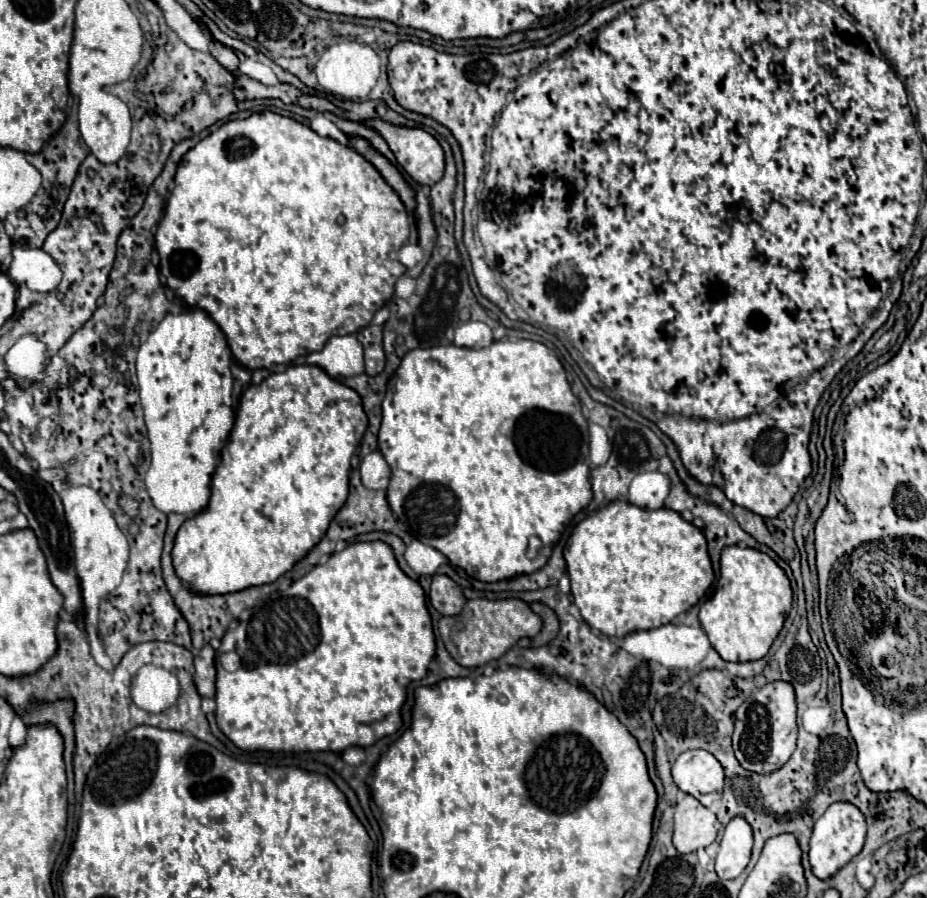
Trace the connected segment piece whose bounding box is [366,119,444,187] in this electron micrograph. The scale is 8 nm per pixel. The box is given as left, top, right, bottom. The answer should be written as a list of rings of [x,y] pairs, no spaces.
[[[372,119],[372,121],[366,121],[366,125],[374,127],[384,139],[386,143],[390,145],[392,153],[396,155],[396,161],[398,165],[420,185],[436,185],[442,175],[444,175],[444,151],[440,147],[440,143],[430,135],[426,133],[424,129],[406,129],[406,127],[396,127],[396,125],[390,125],[390,123],[384,123],[380,119]]]

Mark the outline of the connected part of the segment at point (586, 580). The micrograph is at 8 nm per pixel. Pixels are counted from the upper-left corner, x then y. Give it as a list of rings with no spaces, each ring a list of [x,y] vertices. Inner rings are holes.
[[[616,501],[616,503],[610,503],[608,507],[588,515],[584,521],[580,521],[566,545],[564,545],[564,559],[566,559],[566,567],[568,567],[568,575],[570,575],[570,589],[572,589],[572,601],[574,605],[580,609],[580,615],[582,619],[596,631],[608,635],[608,637],[616,637],[616,639],[622,639],[626,637],[628,633],[634,633],[634,631],[646,631],[646,629],[656,629],[656,627],[662,627],[666,623],[672,623],[678,615],[690,611],[698,599],[708,591],[708,587],[712,585],[714,581],[714,571],[712,571],[712,563],[710,563],[710,557],[708,557],[708,549],[706,549],[706,539],[702,535],[700,529],[696,529],[692,523],[684,521],[676,511],[672,509],[656,509],[656,511],[648,511],[648,509],[640,509],[628,501]]]

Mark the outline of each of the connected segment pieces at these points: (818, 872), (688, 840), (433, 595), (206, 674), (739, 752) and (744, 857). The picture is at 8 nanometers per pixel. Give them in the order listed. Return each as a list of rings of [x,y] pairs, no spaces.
[[[832,803],[826,813],[816,821],[812,837],[810,837],[810,851],[808,861],[812,867],[812,873],[818,879],[830,879],[836,875],[842,867],[850,863],[852,857],[856,857],[864,845],[866,837],[866,823],[862,813],[852,803]]]
[[[684,795],[674,811],[672,843],[682,855],[708,847],[716,839],[716,815],[692,795]]]
[[[446,575],[432,577],[428,599],[440,615],[458,615],[466,601],[462,595],[462,589]]]
[[[202,647],[196,657],[194,657],[194,683],[196,683],[196,691],[200,693],[200,697],[214,697],[216,691],[216,665],[214,665],[214,649]]]
[[[784,681],[768,683],[756,689],[734,715],[734,735],[732,747],[734,755],[746,771],[768,775],[778,771],[796,749],[796,699],[794,687]]]
[[[736,817],[726,825],[724,837],[720,841],[720,851],[716,855],[716,875],[722,881],[736,879],[748,865],[752,851],[752,827]]]

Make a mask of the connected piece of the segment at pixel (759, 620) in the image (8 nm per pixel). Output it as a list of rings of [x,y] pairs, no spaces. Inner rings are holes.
[[[724,547],[720,557],[720,579],[712,599],[700,607],[700,623],[712,647],[728,661],[762,659],[778,637],[792,609],[792,587],[788,575],[770,559],[750,547]]]

